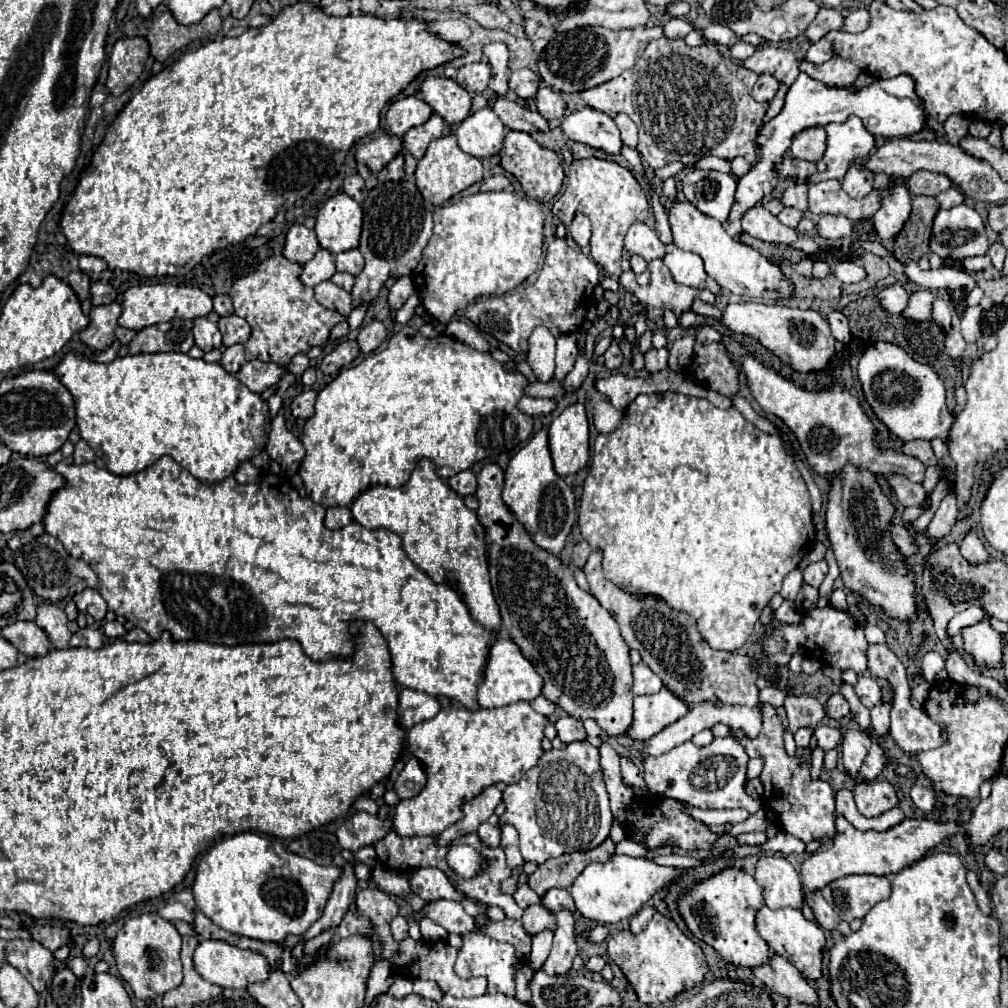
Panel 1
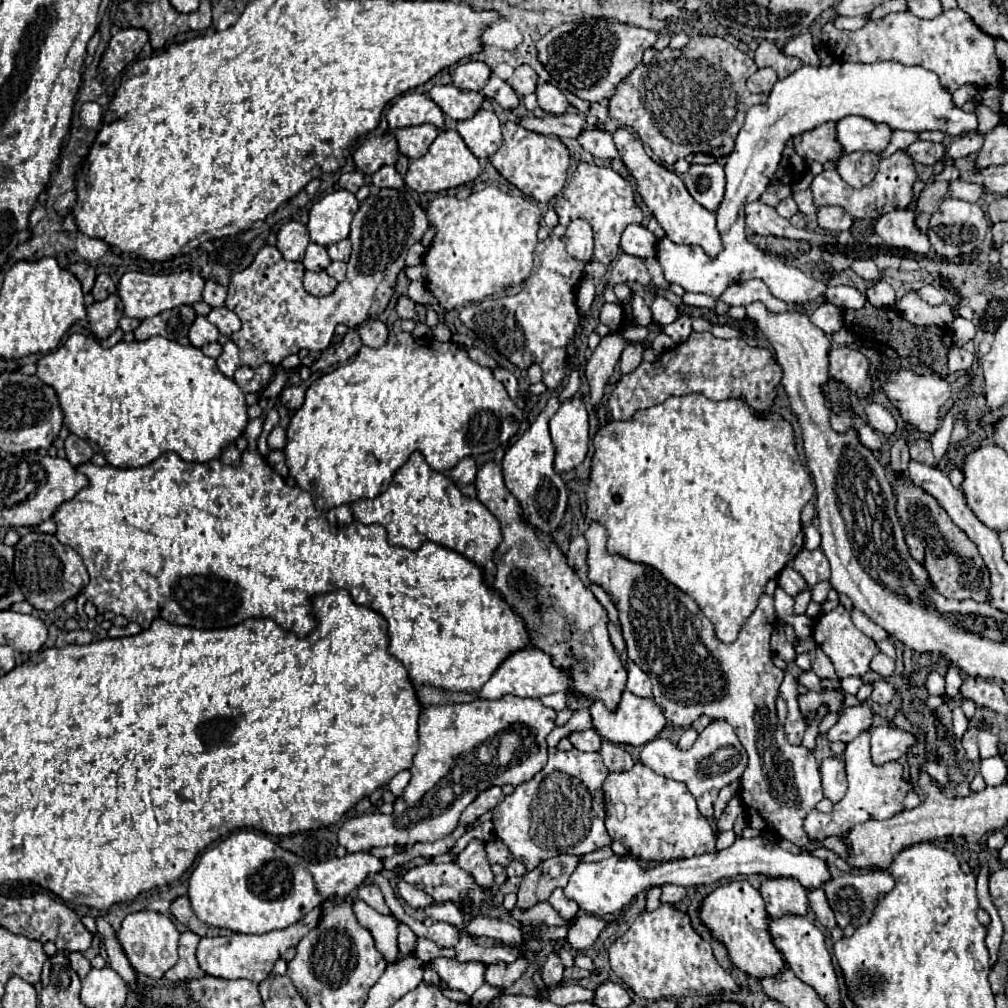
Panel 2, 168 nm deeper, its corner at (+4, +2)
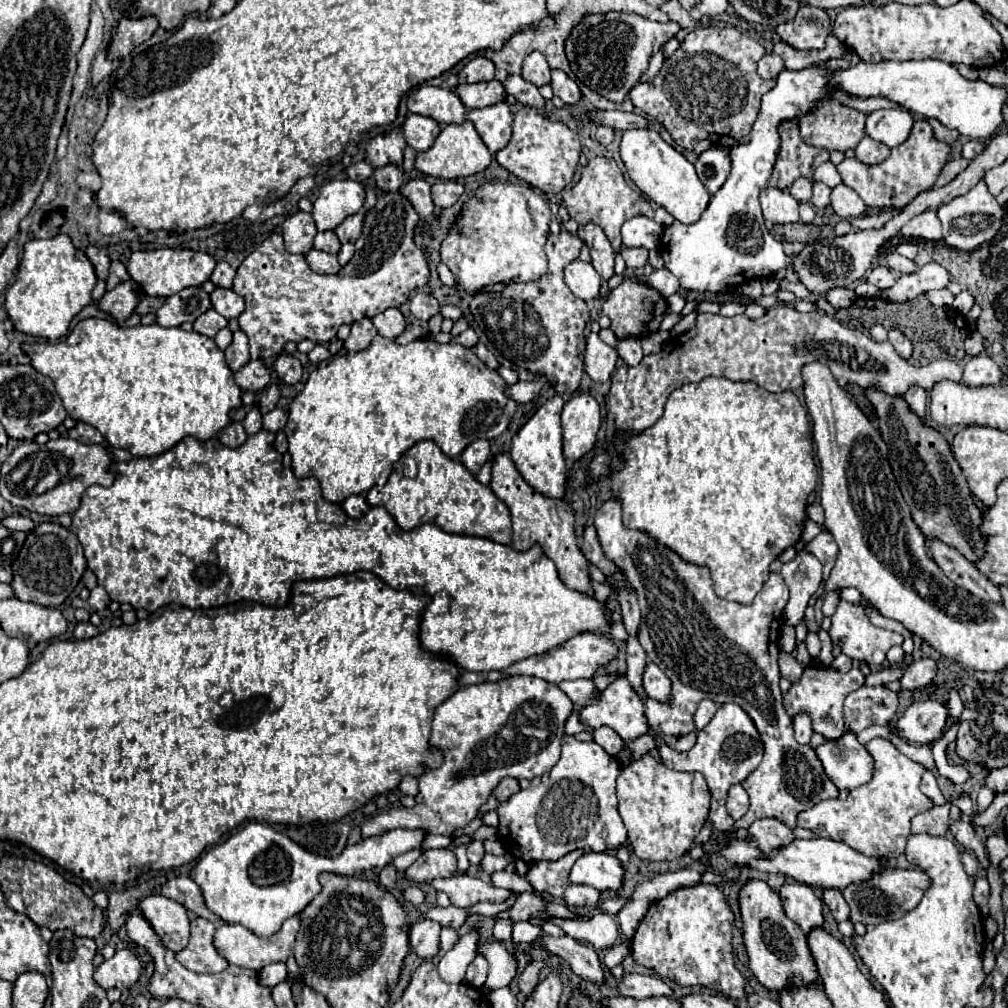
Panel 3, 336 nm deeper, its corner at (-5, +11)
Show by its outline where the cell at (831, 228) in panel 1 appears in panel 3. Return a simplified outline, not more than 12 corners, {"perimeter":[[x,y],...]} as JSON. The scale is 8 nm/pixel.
{"perimeter":[[846,184],[832,188],[832,208],[844,220],[866,212]]}

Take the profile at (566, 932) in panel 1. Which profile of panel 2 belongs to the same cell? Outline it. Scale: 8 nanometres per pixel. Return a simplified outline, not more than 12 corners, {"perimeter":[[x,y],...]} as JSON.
{"perimeter":[[551,953],[543,967],[543,981],[555,985],[563,977],[559,953]]}

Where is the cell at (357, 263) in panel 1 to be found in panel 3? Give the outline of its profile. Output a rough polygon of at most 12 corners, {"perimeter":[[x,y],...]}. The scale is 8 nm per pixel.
{"perimeter":[[364,214],[348,216],[334,232],[342,244],[356,242]]}

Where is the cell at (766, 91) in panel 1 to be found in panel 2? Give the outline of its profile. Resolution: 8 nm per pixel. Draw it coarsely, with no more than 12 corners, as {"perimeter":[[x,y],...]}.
{"perimeter":[[757,69],[747,79],[751,93],[769,93],[777,83],[773,69]]}

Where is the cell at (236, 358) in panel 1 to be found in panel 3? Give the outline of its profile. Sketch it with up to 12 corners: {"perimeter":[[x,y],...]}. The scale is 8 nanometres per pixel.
{"perimeter":[[242,330],[234,332],[232,344],[224,350],[232,372],[248,360],[248,338]]}

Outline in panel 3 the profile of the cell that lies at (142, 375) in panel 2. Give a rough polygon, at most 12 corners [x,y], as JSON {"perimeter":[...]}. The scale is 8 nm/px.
{"perimeter":[[86,318],[22,344],[70,418],[158,456],[242,406],[212,338]]}

